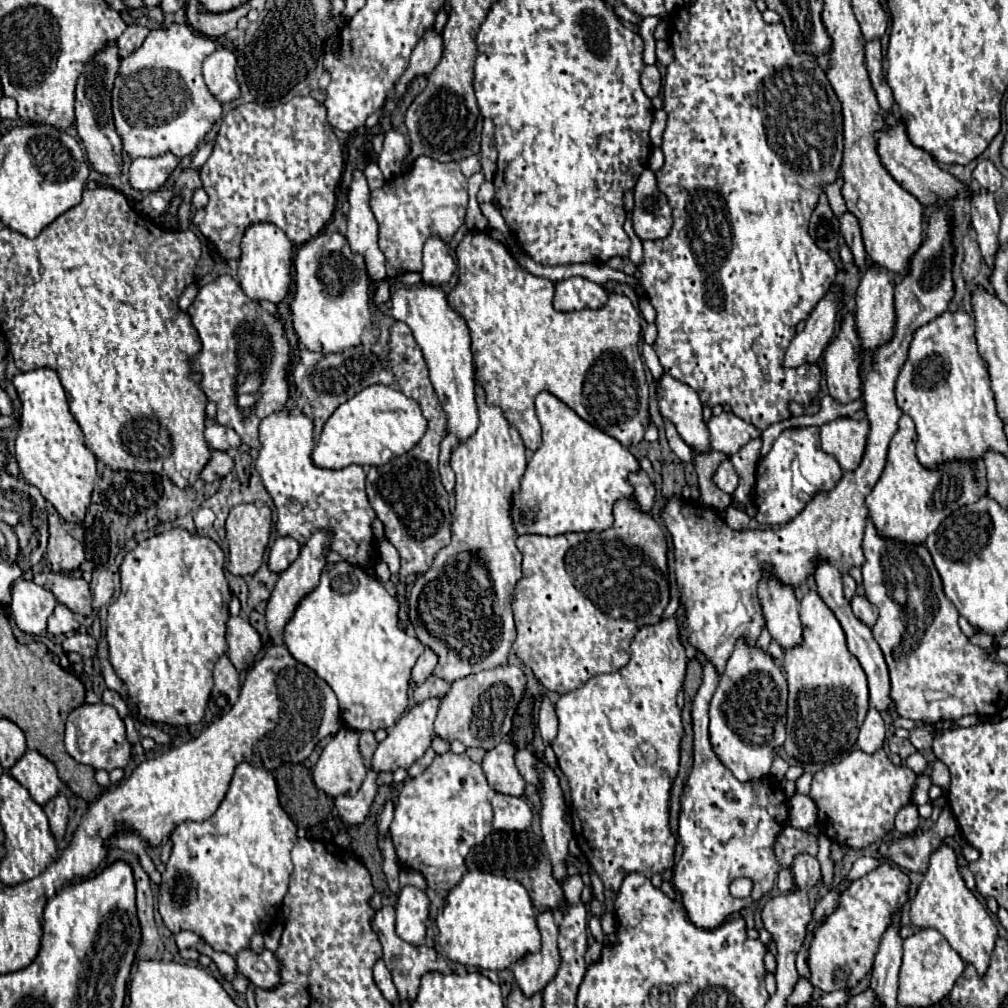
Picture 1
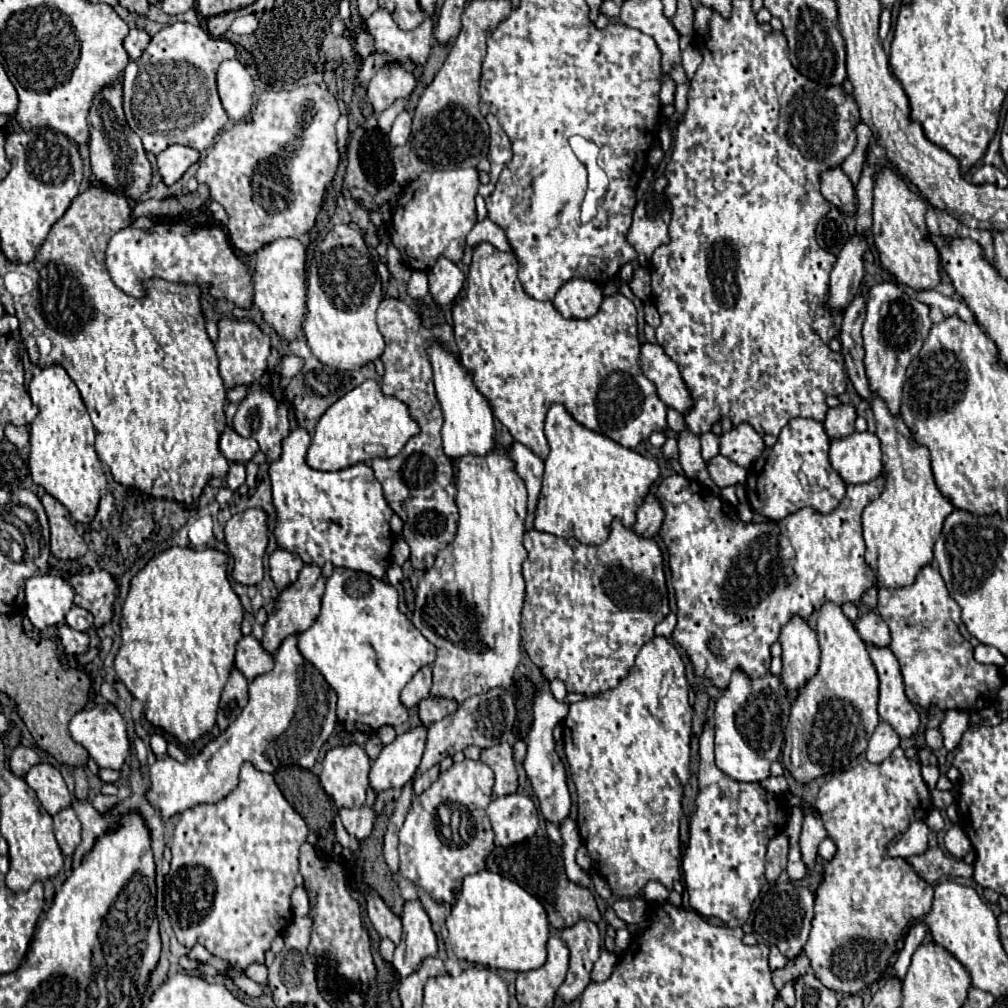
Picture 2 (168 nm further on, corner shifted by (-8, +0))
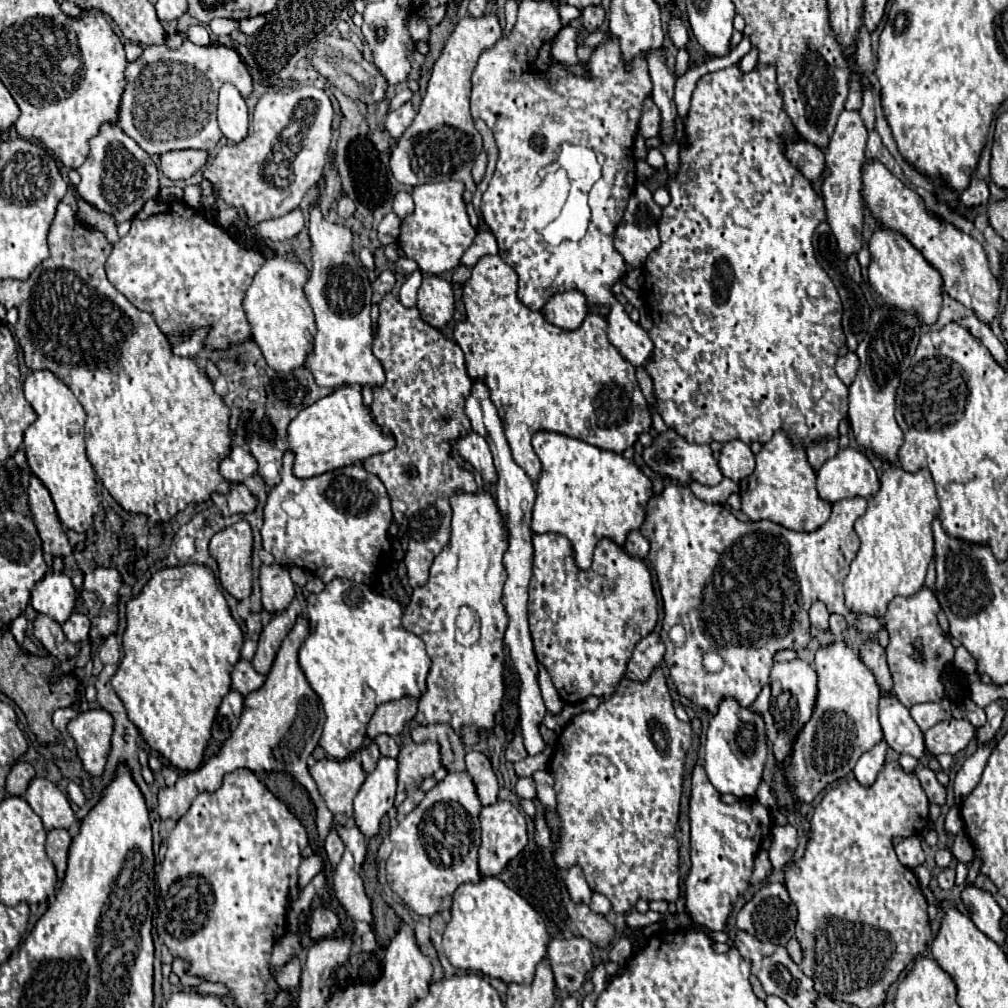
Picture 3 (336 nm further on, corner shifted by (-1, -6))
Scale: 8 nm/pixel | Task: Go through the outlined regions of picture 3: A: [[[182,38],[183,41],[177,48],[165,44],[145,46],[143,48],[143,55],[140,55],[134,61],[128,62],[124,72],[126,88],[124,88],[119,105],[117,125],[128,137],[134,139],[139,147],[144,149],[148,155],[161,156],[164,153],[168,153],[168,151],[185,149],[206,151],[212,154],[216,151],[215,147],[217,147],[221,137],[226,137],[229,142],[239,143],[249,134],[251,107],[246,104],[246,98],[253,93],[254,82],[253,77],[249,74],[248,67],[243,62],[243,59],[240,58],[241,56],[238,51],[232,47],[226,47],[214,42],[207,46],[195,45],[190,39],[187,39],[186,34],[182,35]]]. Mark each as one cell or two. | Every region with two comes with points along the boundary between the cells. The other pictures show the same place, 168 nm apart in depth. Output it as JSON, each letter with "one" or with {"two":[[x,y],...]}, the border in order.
{"A":{"two":[[245,98],[230,82],[226,81],[218,89],[216,119],[223,135]]}}

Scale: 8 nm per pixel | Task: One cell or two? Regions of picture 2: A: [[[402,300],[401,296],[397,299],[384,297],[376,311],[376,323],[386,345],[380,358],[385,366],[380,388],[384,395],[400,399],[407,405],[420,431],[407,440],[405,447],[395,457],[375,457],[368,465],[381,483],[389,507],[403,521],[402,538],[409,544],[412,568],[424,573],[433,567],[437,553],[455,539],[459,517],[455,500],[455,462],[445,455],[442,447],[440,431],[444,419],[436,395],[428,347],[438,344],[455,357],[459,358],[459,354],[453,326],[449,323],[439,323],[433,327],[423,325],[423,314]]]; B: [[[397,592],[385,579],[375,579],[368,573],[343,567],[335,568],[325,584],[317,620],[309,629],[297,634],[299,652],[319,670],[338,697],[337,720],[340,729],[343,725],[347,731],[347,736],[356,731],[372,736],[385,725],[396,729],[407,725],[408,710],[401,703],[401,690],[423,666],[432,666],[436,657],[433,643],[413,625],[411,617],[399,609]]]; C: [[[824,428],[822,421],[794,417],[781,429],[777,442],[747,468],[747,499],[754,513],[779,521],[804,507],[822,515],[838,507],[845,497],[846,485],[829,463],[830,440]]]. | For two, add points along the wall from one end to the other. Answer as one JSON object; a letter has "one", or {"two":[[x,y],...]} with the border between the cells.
{"A":"one","B":"one","C":"one"}

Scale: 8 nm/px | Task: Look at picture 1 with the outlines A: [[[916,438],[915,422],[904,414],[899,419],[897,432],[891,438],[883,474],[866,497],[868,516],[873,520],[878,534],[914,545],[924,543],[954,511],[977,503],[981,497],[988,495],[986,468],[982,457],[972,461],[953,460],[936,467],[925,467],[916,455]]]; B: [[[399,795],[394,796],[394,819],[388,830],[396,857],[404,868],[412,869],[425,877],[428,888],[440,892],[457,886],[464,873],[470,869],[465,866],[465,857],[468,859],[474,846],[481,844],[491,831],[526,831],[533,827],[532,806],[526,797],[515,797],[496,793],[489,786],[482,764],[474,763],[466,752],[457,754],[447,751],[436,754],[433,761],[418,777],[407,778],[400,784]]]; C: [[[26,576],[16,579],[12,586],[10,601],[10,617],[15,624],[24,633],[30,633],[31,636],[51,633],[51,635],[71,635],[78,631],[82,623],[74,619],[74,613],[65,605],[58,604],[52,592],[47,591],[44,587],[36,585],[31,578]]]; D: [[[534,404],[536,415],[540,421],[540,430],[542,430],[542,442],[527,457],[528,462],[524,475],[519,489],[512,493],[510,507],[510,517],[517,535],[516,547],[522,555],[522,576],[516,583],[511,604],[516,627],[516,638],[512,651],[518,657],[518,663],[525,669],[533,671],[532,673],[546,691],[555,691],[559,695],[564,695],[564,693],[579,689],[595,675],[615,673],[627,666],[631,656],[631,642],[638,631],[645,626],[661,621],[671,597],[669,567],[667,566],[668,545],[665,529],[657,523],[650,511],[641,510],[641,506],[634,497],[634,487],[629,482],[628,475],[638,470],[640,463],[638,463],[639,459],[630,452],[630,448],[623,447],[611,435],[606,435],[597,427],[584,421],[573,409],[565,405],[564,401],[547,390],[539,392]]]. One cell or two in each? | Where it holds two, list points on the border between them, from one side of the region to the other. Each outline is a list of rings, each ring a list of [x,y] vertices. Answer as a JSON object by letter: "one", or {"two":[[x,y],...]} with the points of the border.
{"A":"one","B":{"two":[[495,792],[491,800],[491,826],[493,828]]},"C":{"two":[[58,604],[52,609],[52,613],[47,618],[46,631]]},"D":{"two":[[633,494],[622,496],[614,504],[613,521],[602,530],[517,536]]}}

